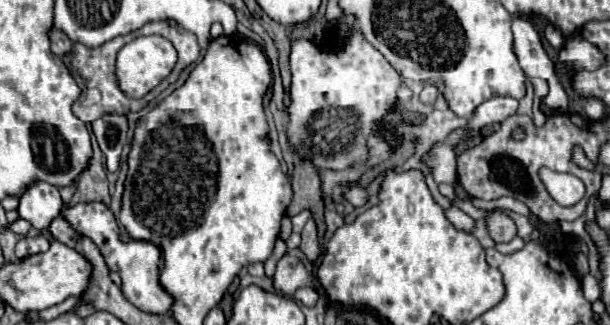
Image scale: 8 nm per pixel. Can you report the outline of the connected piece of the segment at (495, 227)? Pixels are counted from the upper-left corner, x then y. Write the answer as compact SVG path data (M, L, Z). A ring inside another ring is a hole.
M502 210L488 212L486 226L488 226L488 234L494 242L510 242L516 236L514 220L508 214L504 214Z

